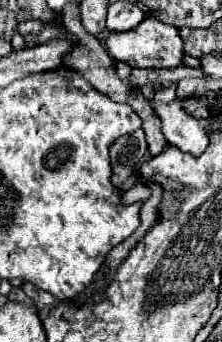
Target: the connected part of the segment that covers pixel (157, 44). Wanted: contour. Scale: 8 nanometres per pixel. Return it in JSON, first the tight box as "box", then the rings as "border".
{"box":[106,18,182,68],"border":[[[144,18],[132,32],[110,32],[106,38],[108,54],[126,62],[132,68],[176,68],[182,64],[182,38],[174,26],[168,26],[156,18]]]}

